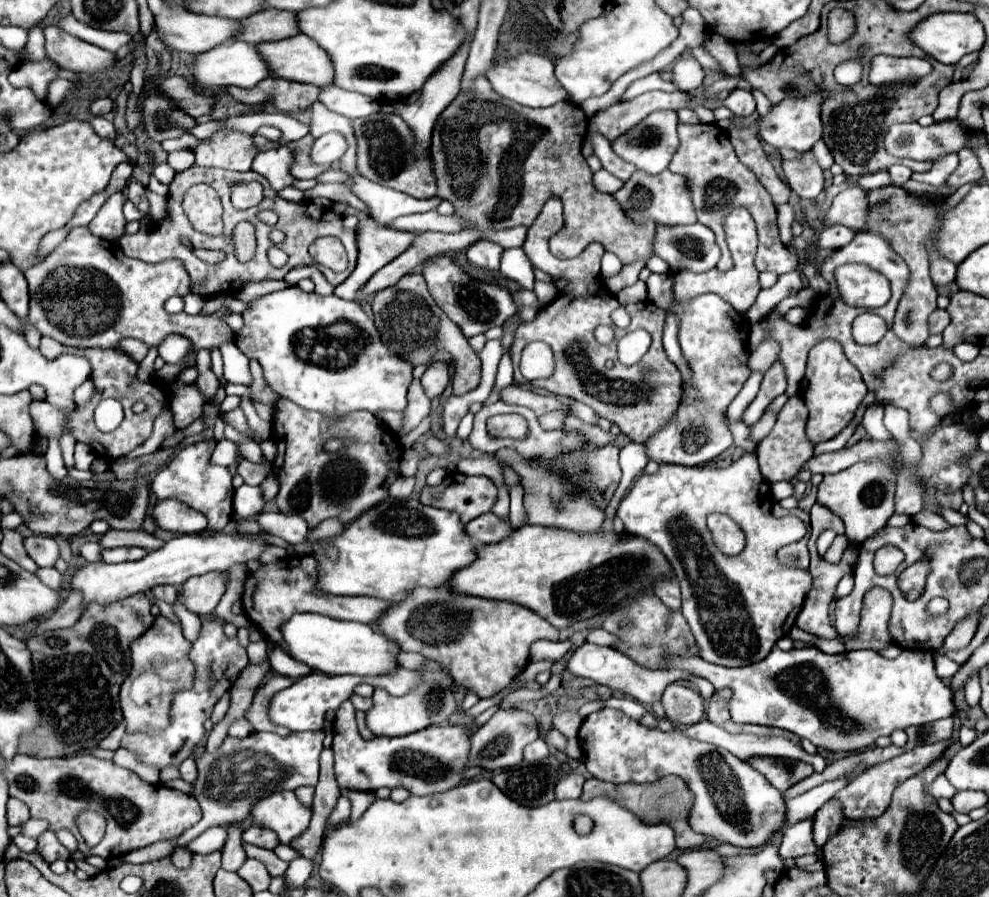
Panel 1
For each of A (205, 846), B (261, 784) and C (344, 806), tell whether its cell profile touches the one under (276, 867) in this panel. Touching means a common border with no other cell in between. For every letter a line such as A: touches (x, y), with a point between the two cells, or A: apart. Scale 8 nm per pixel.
A: apart
B: apart
C: apart

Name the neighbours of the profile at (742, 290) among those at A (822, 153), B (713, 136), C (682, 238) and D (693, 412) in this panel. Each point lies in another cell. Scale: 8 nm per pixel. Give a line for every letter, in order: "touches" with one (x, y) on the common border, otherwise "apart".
A: apart
B: touches (727, 243)
C: touches (696, 272)
D: touches (703, 294)

